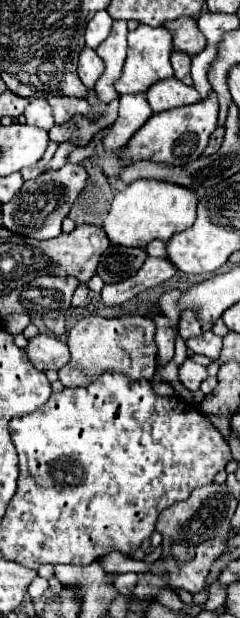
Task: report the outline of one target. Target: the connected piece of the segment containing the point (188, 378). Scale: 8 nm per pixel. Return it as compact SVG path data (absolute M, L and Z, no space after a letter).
M187 359L181 367L179 367L179 381L189 389L189 391L197 391L201 381L205 381L209 377L207 367Z

